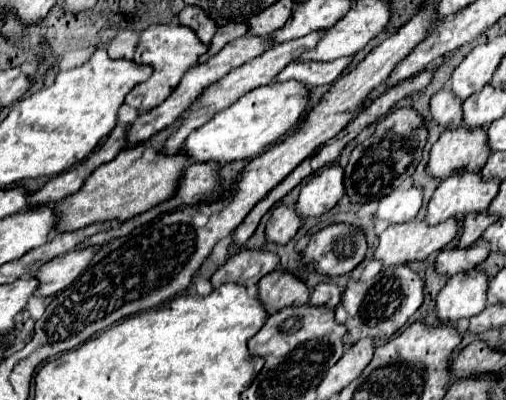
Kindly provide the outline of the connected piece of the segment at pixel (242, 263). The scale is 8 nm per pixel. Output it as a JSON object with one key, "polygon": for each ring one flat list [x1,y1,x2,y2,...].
{"polygon":[[241,249,213,273,211,283,213,287,219,287,223,283,241,283,245,287,253,287,263,275,271,273,277,265,277,253,261,249]]}

